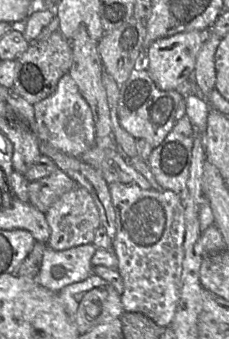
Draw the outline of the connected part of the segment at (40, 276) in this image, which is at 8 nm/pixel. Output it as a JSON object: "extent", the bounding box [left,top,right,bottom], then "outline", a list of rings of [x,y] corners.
{"extent":[34,243,97,292],"outline":[[[92,243],[61,251],[46,248],[41,268],[34,279],[54,292],[81,282],[93,274],[91,259],[97,249]]]}

